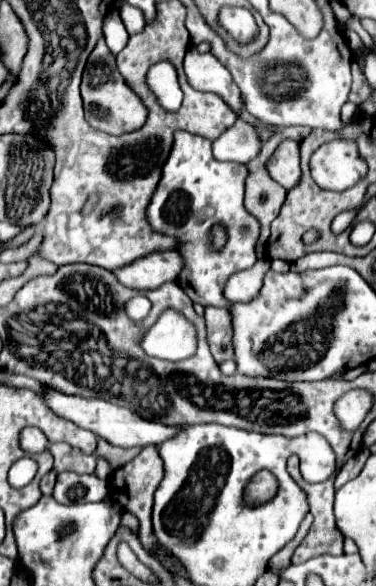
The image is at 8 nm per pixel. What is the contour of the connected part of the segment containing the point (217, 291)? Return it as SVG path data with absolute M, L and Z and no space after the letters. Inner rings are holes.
M187 131L175 133L175 143L163 167L157 191L147 207L147 219L159 233L177 237L181 241L179 253L185 257L185 269L179 277L181 289L189 293L191 301L203 307L231 309L233 303L225 299L223 287L227 279L243 269L255 265L255 243L259 237L259 221L245 209L243 193L249 171L241 163L221 163L211 153L211 141ZM221 223L227 231L227 243L219 251L211 245L211 229Z

